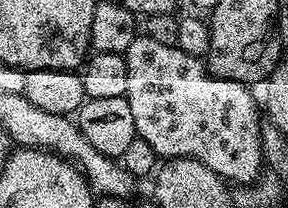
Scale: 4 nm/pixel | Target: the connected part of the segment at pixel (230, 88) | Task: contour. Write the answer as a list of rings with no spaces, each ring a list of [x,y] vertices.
[[[146,33],[137,36],[123,56],[126,72],[130,72],[124,97],[128,99],[130,112],[134,116],[134,128],[138,137],[154,148],[157,159],[193,158],[206,164],[207,168],[229,183],[255,183],[260,170],[265,169],[260,139],[262,110],[257,95],[255,98],[245,83],[215,78],[201,59],[182,52],[177,45],[158,44],[158,40],[150,40]]]

